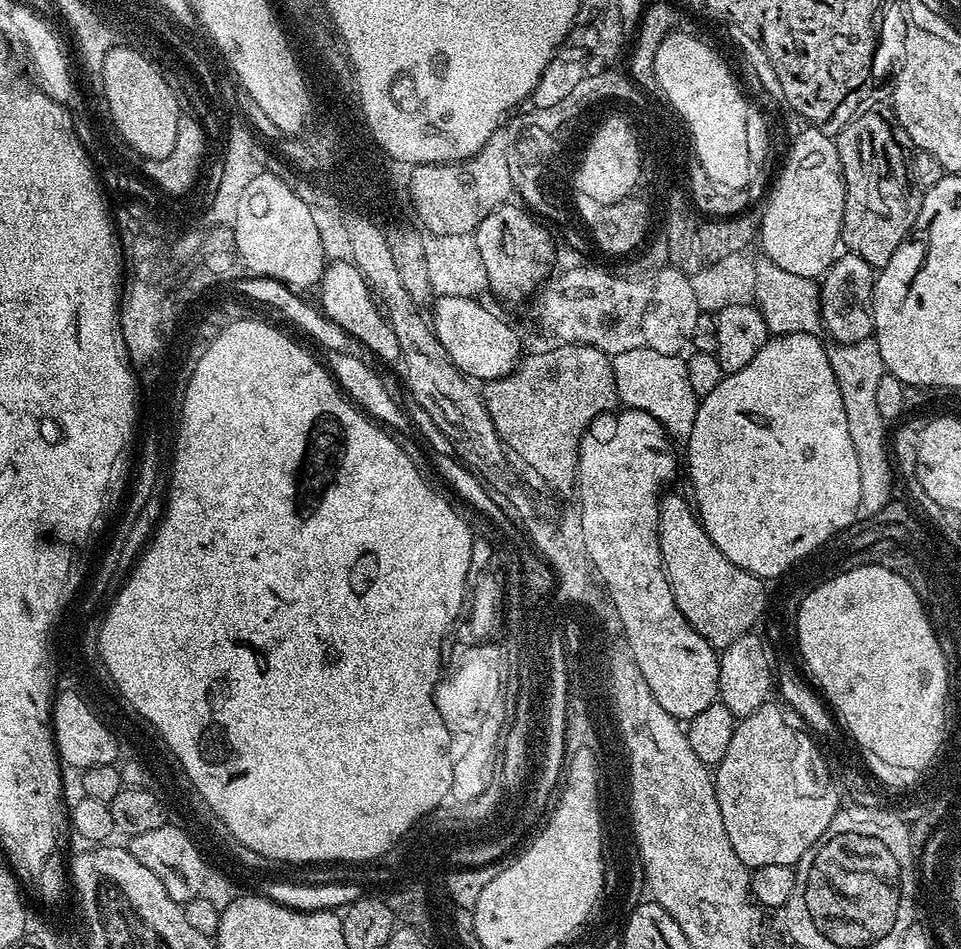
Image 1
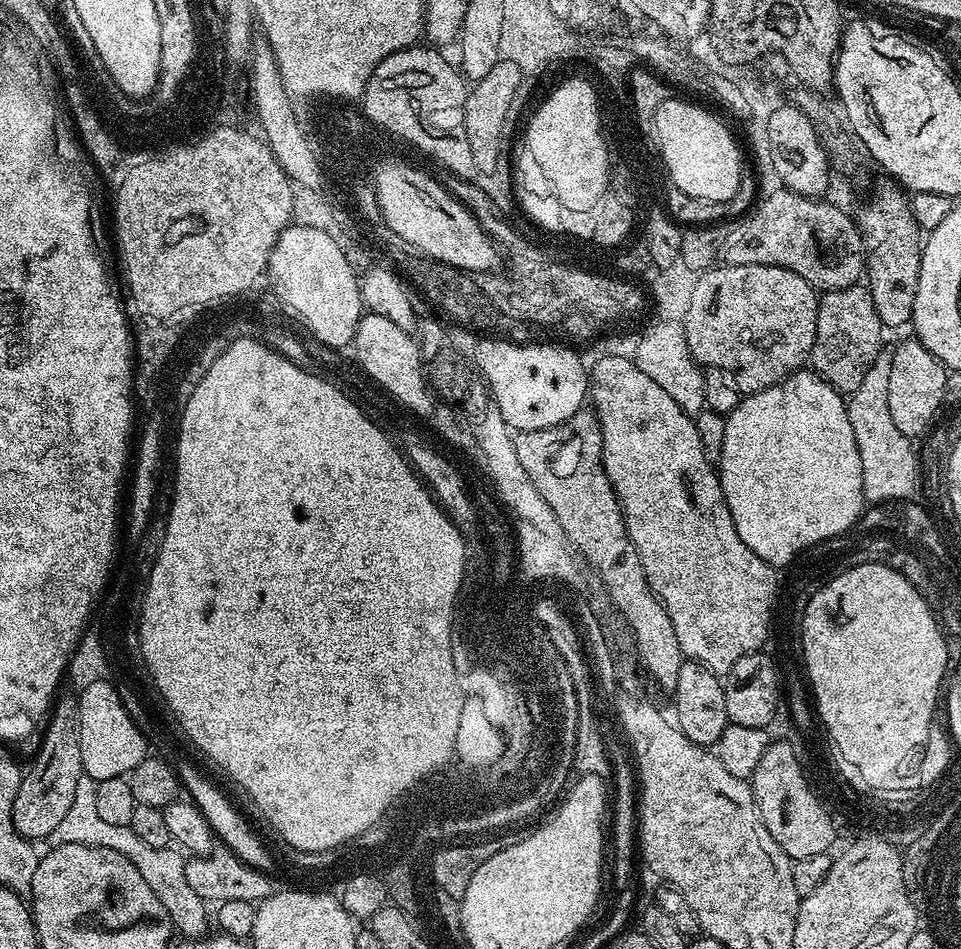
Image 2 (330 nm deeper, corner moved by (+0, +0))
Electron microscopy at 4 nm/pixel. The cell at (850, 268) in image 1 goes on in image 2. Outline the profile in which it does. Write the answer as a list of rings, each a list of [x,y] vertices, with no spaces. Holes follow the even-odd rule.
[[[867,287],[825,291],[819,301],[810,364],[816,375],[821,376],[837,392],[850,394],[858,390],[866,370],[870,370],[874,358],[878,358],[881,348],[885,347],[886,329],[880,323],[878,310],[874,310],[872,295]]]

